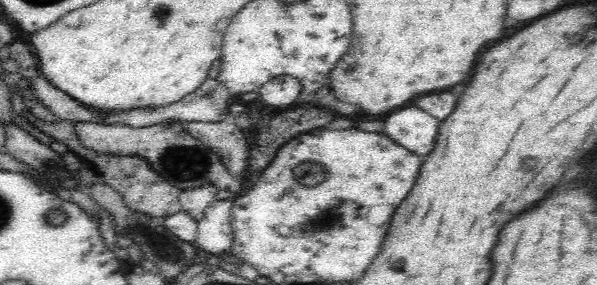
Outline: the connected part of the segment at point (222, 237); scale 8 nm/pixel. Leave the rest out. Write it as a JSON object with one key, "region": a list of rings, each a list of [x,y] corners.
{"region":[[[230,200],[212,201],[198,221],[197,239],[194,244],[206,255],[223,255],[234,240],[232,228],[232,207]]]}

